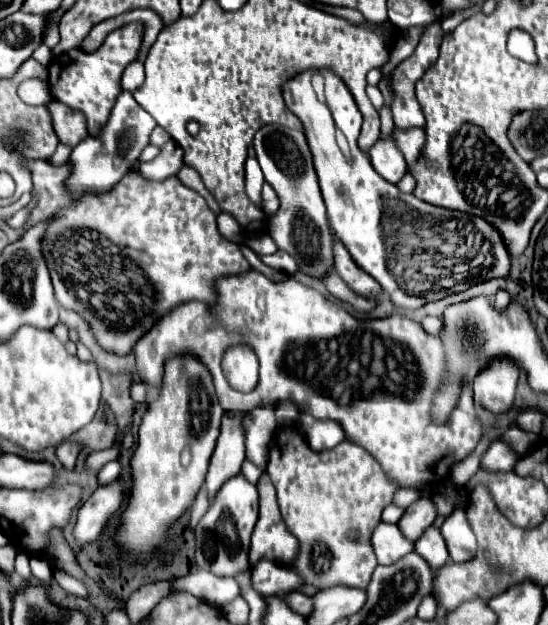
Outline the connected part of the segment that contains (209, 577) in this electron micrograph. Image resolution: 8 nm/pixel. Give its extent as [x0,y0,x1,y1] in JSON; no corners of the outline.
[174,568,240,606]

